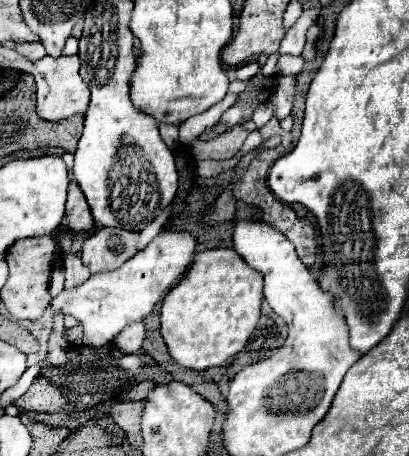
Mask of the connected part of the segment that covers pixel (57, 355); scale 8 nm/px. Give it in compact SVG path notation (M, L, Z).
M64 316L54 318L54 332L52 332L48 354L46 354L46 362L54 364L54 366L60 366L60 364L66 362L66 346L68 346L68 342L62 338L62 330L64 330L62 322L64 322Z

